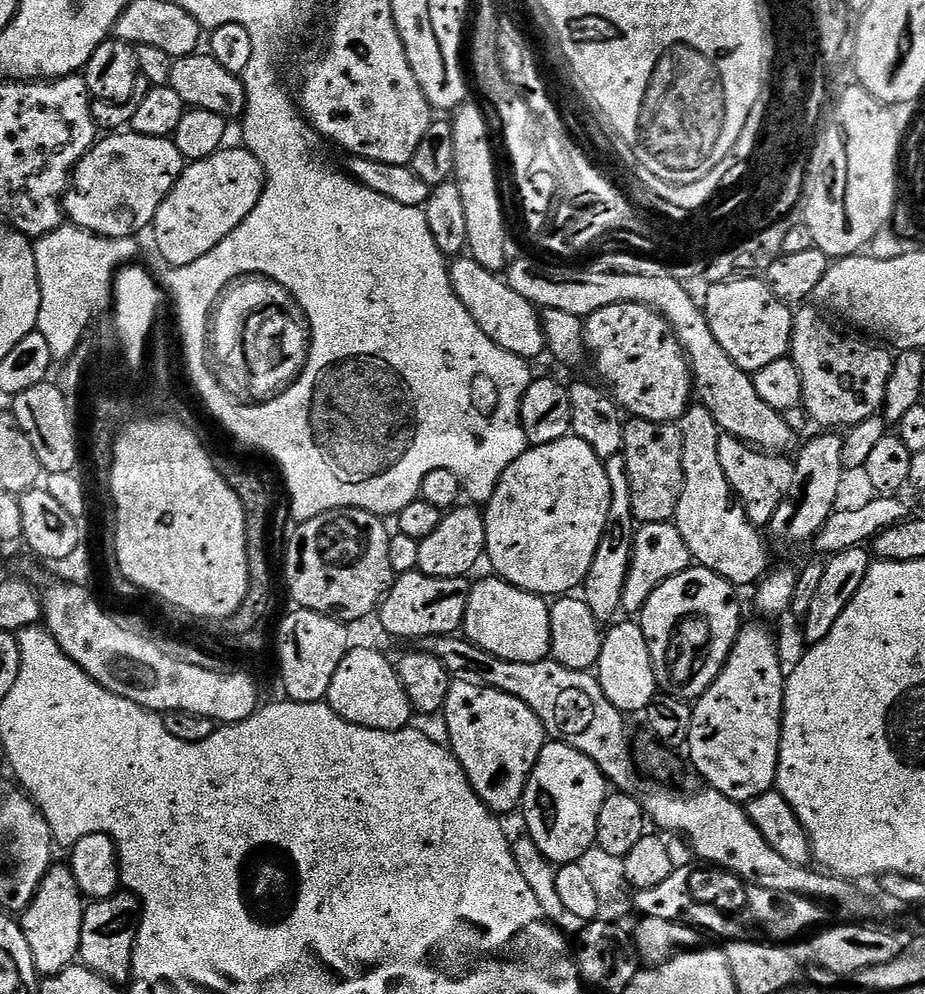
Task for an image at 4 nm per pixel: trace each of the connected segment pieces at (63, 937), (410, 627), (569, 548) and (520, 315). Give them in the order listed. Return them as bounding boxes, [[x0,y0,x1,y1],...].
[[18,863,86,978],[380,572,470,640],[483,434,610,598],[448,254,545,361]]

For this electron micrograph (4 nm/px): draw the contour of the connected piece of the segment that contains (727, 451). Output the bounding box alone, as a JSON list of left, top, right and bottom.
[718,435,796,526]

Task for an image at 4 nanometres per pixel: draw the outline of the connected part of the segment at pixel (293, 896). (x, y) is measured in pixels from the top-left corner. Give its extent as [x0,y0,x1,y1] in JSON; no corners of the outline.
[236,842,304,928]

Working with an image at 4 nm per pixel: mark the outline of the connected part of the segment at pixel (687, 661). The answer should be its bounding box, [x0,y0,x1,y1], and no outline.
[638,566,742,702]

